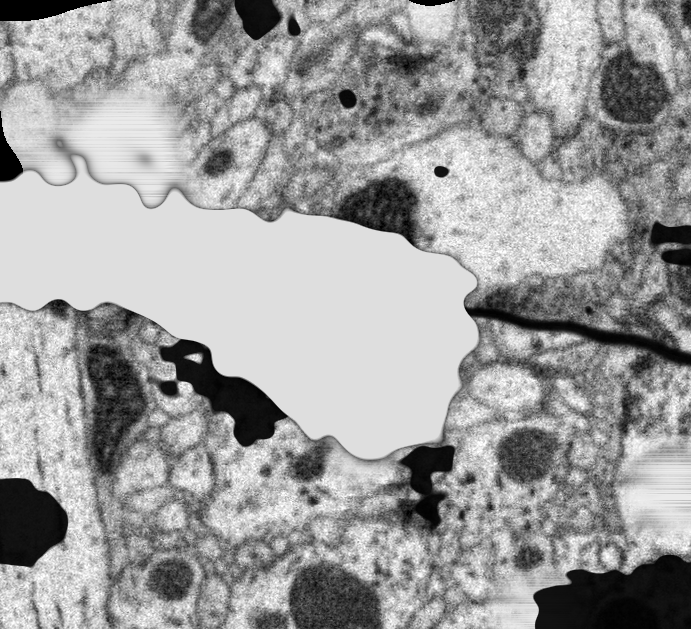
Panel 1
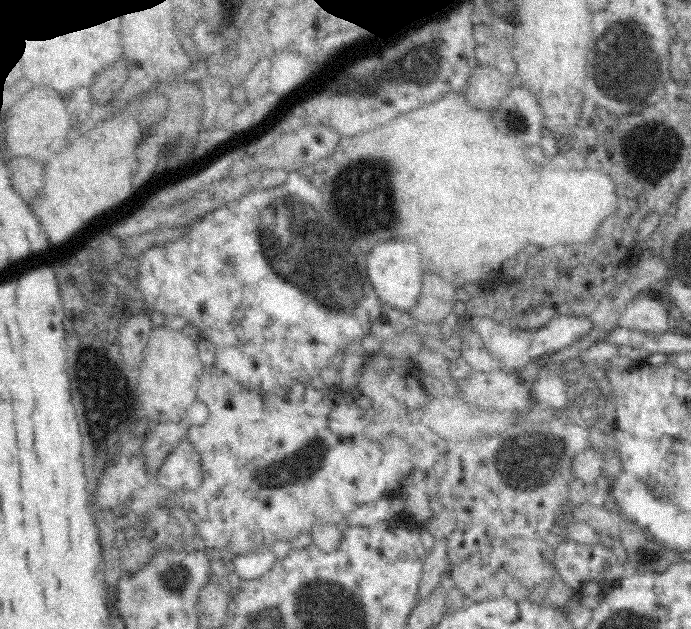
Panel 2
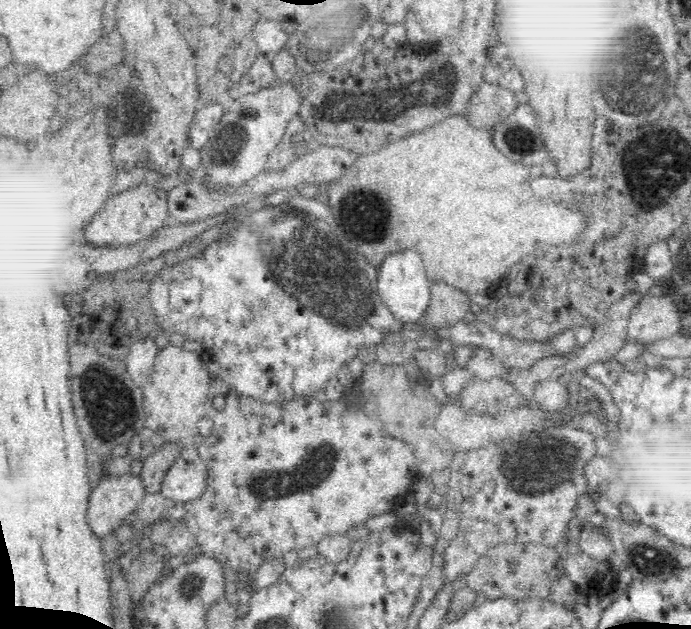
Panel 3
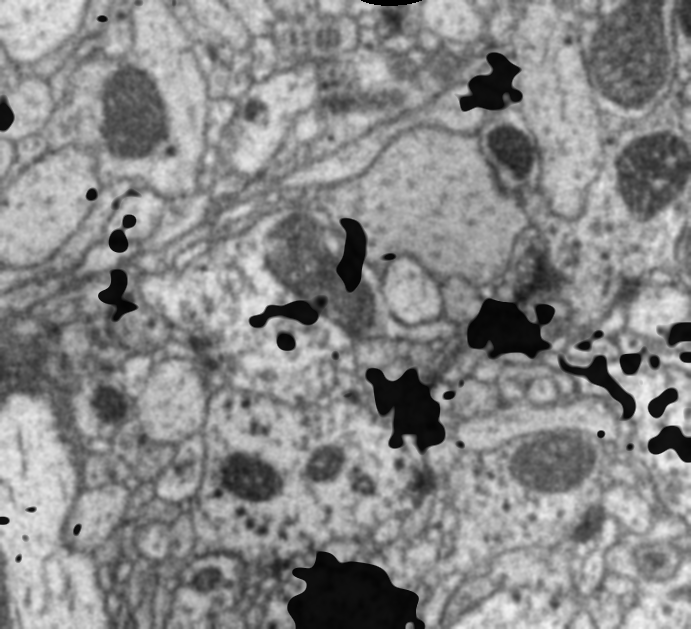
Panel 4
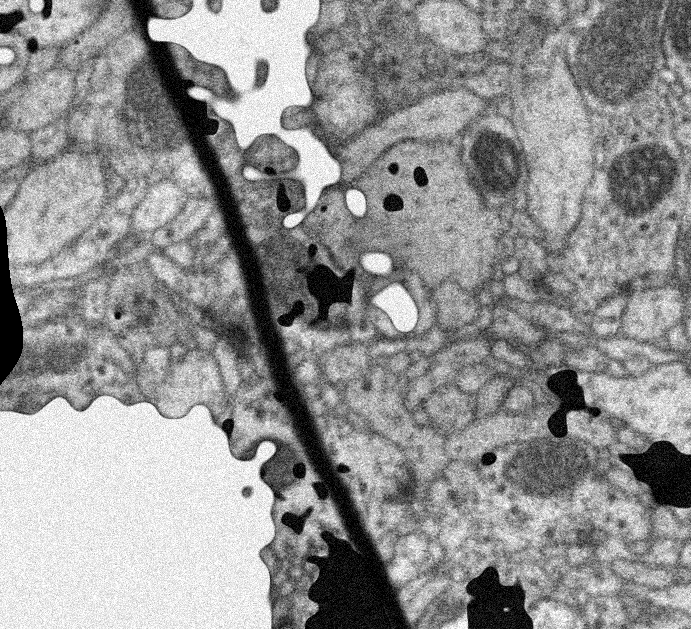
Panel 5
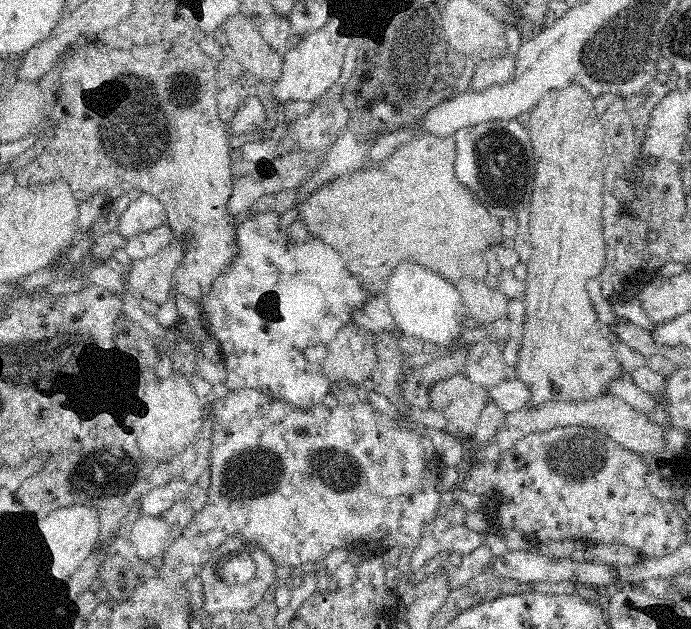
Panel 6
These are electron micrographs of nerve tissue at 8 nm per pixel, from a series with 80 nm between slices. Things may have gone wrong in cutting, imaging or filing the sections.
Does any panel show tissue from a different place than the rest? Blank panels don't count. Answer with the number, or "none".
none

